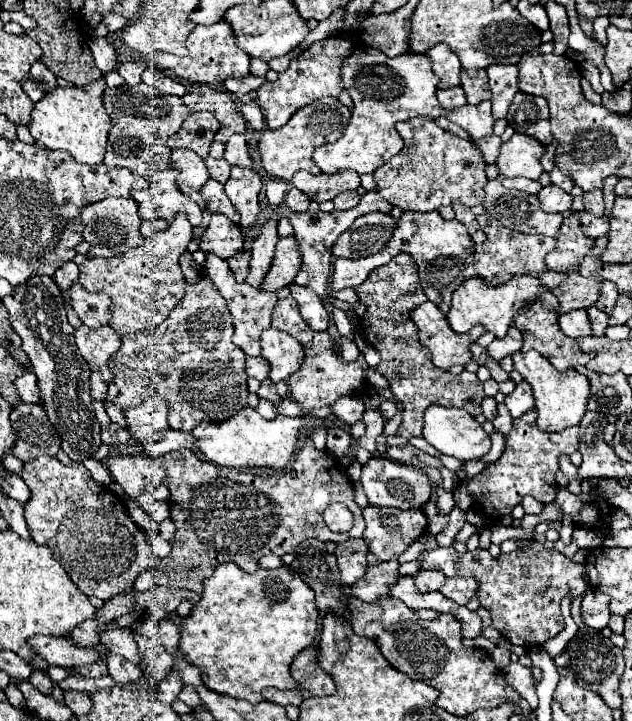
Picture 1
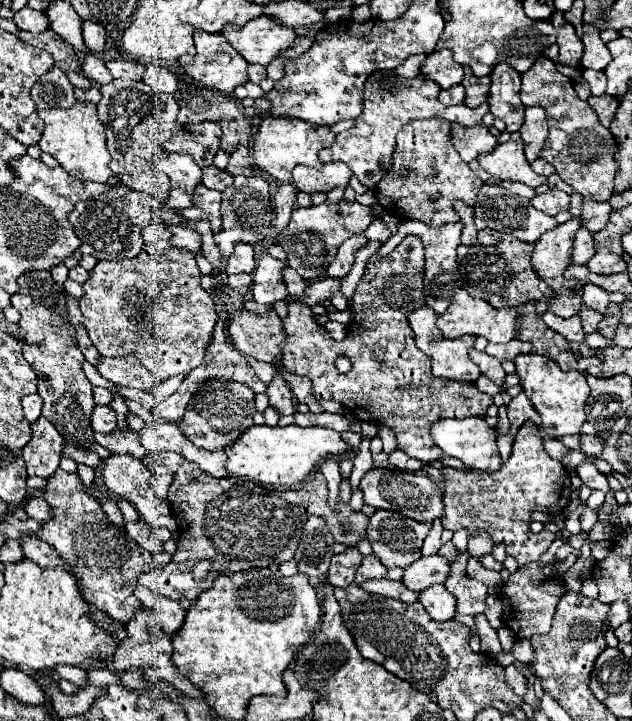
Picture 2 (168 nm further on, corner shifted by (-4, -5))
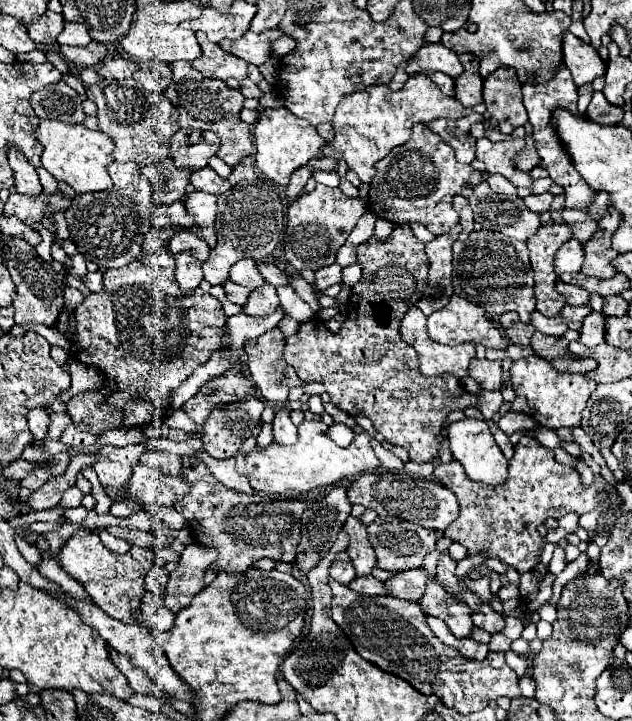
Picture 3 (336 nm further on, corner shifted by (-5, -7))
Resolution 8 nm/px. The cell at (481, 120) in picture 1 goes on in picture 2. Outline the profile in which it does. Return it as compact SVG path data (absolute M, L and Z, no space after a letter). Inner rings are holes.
M374 72L366 84L364 84L364 110L356 118L354 126L342 134L336 136L334 144L330 148L324 148L320 152L322 162L340 160L350 166L354 176L368 188L374 190L380 178L388 172L388 166L392 164L392 152L396 148L396 134L408 120L416 118L442 118L448 122L460 122L460 124L476 124L482 120L484 112L488 112L486 104L480 104L478 108L466 108L465 104L445 106L438 102L438 84L426 76L416 78L402 78L396 72Z

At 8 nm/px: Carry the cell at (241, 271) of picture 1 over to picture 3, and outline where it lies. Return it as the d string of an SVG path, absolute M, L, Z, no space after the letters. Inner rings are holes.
M227 280L227 282L225 282L225 294L227 294L227 300L233 302L233 304L245 304L249 292L251 292L249 288L239 286L239 284L235 284L233 280Z

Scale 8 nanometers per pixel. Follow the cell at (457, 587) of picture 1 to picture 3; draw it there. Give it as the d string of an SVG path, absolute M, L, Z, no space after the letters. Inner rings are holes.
M481 602L479 608L473 610L473 618L471 618L471 620L473 620L475 626L479 626L479 628L491 632L491 634L493 634L493 632L499 632L499 630L505 626L503 616L497 614L497 612L491 608L491 604L487 604L487 602Z

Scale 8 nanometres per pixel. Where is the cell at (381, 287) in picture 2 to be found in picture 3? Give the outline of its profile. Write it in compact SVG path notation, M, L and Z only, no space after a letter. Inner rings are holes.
M399 224L393 228L393 234L387 242L379 242L377 238L363 242L357 248L357 264L361 266L363 276L351 288L351 298L347 302L347 320L341 324L341 330L332 333L321 320L307 320L293 336L287 338L283 358L295 368L301 380L319 380L325 386L325 392L331 396L331 404L335 408L351 416L367 416L387 442L403 446L409 452L411 462L433 462L439 458L447 414L453 410L477 408L479 398L475 394L469 394L459 378L451 374L439 378L423 376L419 370L417 352L413 346L407 346L399 334L399 324L407 308L419 302L421 294L427 288L429 260L425 254L425 244L413 236L409 224Z

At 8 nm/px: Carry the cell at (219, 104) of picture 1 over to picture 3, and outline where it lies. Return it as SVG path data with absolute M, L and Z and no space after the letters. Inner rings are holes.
M173 62L171 70L173 70L173 80L165 96L171 98L173 106L177 106L179 110L179 126L197 128L197 130L213 130L221 138L221 148L217 156L229 166L235 166L245 156L249 156L253 152L253 137L249 126L239 118L239 112L245 100L243 94L235 88L225 86L223 82L201 76L187 62Z

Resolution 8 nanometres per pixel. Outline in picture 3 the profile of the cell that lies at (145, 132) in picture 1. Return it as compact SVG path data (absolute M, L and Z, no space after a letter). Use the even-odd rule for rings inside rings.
M125 78L121 82L101 80L87 90L87 98L97 104L99 128L115 140L115 162L135 162L156 165L169 158L169 138L179 130L177 108L165 94L145 90L137 80Z

